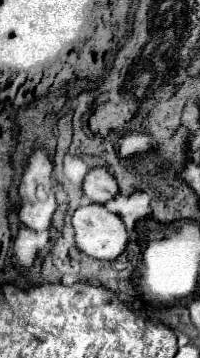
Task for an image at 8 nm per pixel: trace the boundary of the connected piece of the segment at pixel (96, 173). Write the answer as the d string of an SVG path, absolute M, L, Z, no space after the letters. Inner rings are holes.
M92 167L84 177L82 191L88 201L106 203L118 193L118 187L116 187L116 179L108 173L106 167Z

